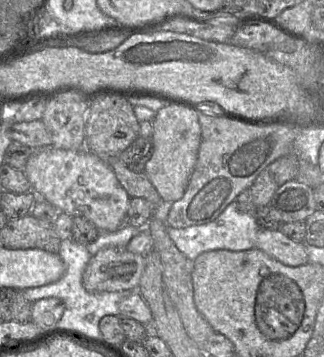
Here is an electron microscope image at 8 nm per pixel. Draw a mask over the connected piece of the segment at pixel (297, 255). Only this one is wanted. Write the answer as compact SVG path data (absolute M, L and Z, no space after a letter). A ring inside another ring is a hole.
M260 228L255 248L286 266L297 267L308 262L305 242L293 241L279 230Z

